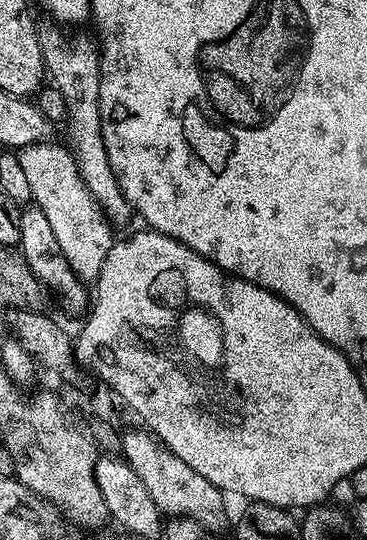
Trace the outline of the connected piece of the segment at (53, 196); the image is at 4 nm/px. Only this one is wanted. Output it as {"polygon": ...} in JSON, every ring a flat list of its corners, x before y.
{"polygon":[[50,141,24,146,18,151,18,156,29,183,31,202,45,212,49,225,57,235,57,244,61,244,61,252,65,252,65,260,71,265,71,271,85,284,91,284,99,277,105,256,109,256,113,227,89,188,85,188,85,180,81,180,74,153,68,147,66,150,56,144]]}

